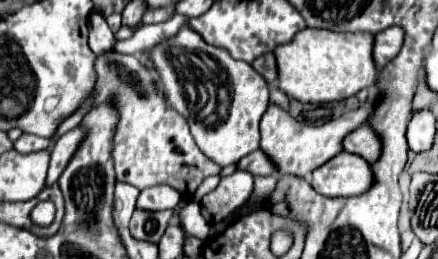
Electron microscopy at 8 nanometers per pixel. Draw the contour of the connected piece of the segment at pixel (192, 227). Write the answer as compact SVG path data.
M187 200L179 213L179 223L187 235L193 235L197 239L207 239L209 223L201 215L200 204Z

